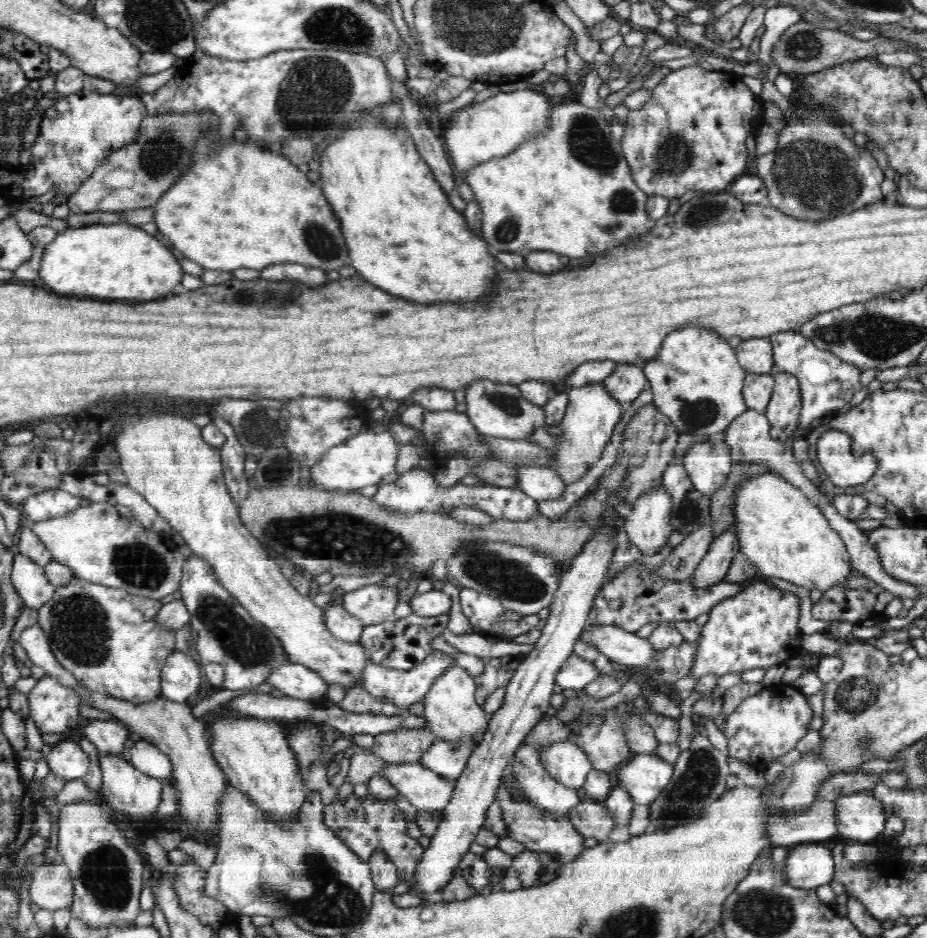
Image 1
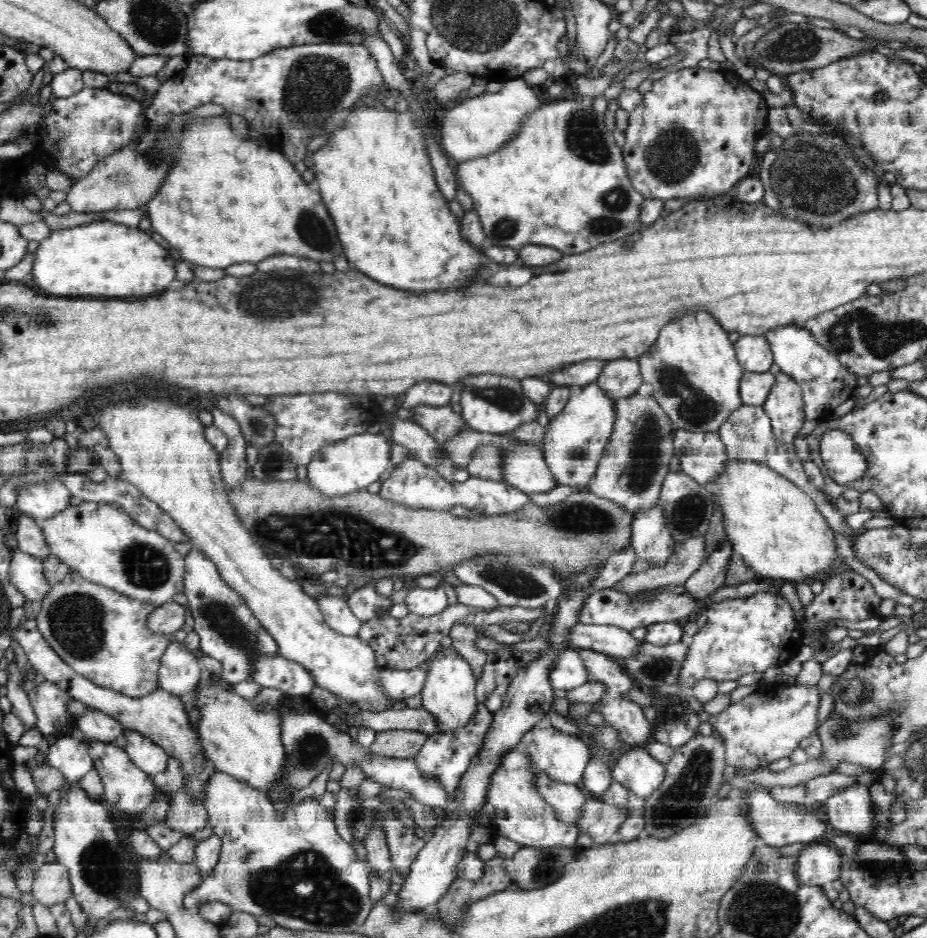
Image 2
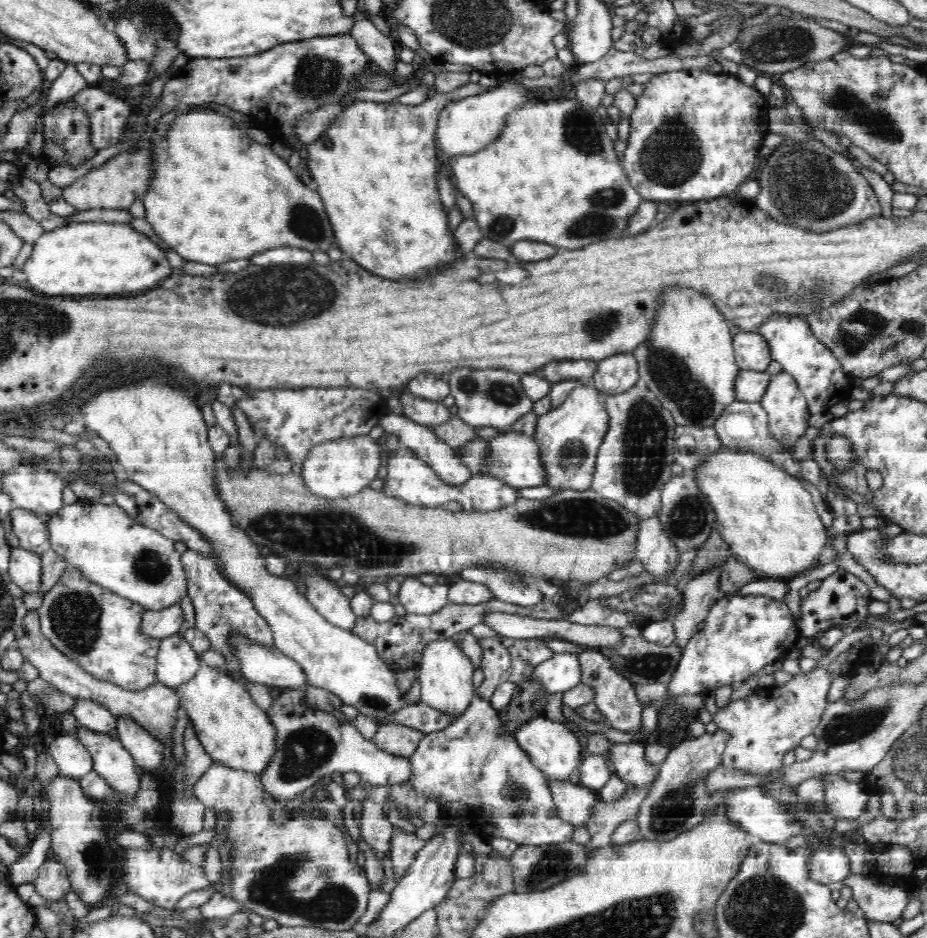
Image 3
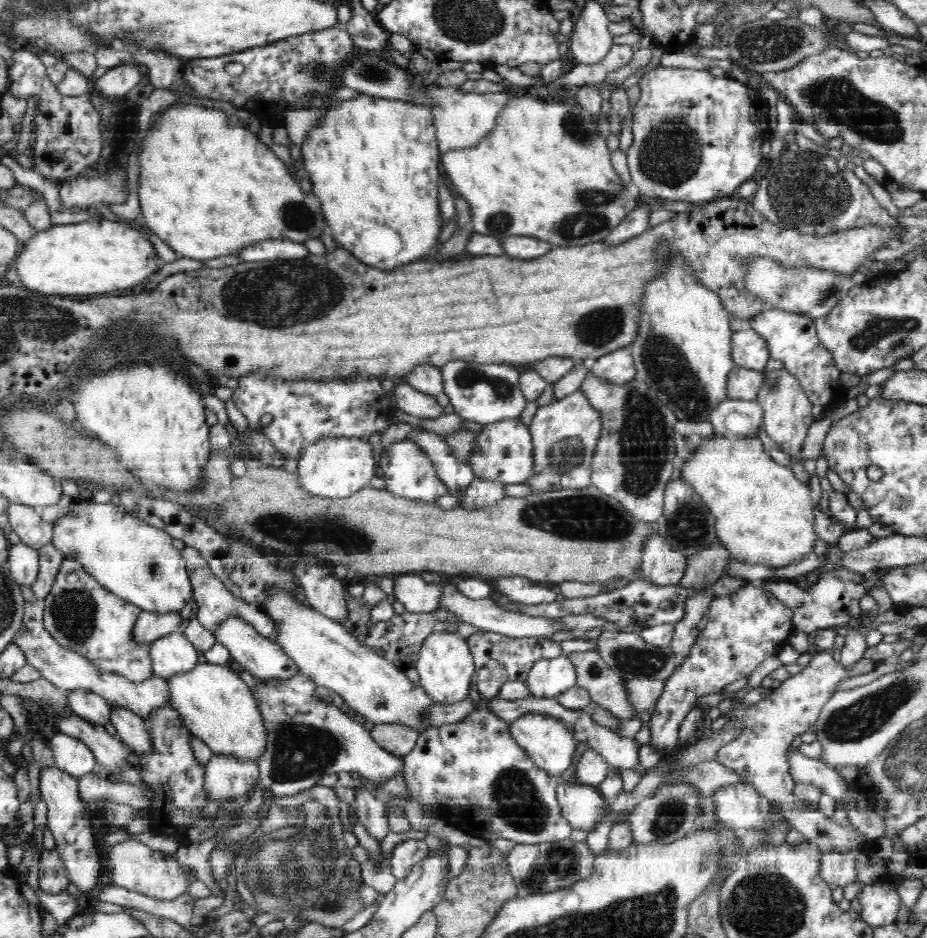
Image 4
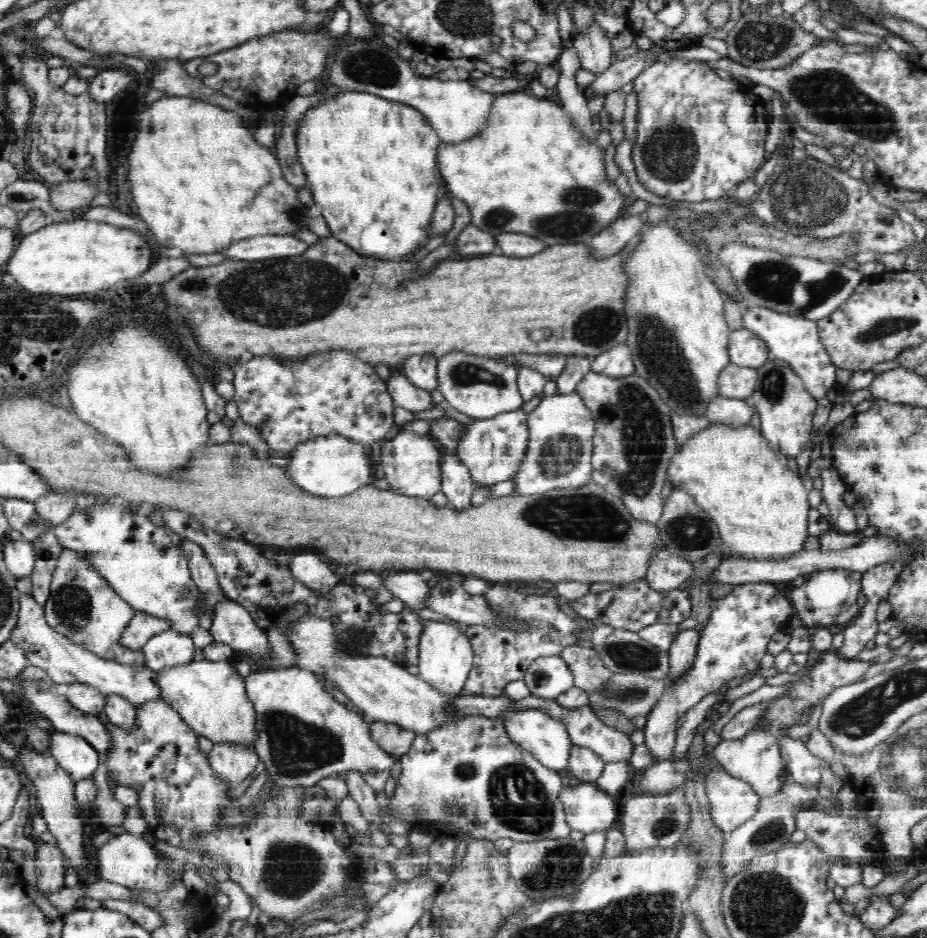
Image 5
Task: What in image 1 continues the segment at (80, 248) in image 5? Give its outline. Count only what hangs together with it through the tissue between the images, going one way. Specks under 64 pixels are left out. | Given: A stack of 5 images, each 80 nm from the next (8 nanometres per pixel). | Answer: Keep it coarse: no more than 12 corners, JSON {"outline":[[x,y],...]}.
{"outline":[[141,226],[68,229],[43,252],[58,294],[156,300],[182,266]]}

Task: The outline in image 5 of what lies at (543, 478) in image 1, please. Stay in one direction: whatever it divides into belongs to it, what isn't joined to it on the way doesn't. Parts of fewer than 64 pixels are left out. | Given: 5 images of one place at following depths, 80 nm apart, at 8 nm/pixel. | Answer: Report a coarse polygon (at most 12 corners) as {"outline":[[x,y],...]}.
{"outline":[[522,407],[463,426],[456,452],[475,483],[517,472],[529,442]]}

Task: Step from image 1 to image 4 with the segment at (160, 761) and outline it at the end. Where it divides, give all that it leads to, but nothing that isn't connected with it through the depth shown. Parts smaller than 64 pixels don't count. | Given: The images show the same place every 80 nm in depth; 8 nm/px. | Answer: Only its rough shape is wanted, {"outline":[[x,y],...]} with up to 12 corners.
{"outline":[[121,706],[110,710],[117,737],[132,752],[150,748],[148,729]]}

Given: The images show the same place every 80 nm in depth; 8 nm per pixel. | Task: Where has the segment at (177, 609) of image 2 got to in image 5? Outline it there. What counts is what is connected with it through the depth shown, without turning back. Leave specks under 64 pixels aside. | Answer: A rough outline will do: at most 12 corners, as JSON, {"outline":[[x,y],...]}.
{"outline":[[136,611],[117,644],[139,651],[157,633],[171,628],[164,619]]}

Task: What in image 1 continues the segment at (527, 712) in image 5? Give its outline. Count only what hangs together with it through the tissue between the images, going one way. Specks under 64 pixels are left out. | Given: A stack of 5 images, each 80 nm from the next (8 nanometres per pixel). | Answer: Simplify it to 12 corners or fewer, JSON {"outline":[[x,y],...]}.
{"outline":[[546,741],[537,756],[553,780],[582,791],[592,765],[576,741]]}

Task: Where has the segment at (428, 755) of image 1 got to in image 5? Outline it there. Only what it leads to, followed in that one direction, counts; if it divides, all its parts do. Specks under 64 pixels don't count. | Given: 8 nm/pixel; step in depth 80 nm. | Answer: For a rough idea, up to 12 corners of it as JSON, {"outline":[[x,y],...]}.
{"outline":[[497,717],[418,733],[393,815],[414,831],[569,837],[560,771]]}

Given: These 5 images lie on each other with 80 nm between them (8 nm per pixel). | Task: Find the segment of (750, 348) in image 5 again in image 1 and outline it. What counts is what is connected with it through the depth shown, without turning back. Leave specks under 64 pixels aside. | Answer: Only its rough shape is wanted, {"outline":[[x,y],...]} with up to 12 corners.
{"outline":[[768,337],[742,340],[735,354],[747,373],[775,366]]}

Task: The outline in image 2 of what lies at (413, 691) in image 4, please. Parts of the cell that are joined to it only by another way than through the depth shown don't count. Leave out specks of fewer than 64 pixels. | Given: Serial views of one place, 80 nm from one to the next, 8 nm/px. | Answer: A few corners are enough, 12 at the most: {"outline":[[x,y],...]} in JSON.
{"outline":[[194,412],[98,416],[122,478],[215,563],[317,686],[395,701],[375,652],[325,623],[237,518]]}

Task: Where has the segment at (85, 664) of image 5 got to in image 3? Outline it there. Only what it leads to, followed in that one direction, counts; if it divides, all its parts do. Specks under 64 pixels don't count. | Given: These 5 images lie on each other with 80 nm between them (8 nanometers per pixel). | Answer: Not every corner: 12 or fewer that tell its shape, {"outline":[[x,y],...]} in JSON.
{"outline":[[28,611],[15,647],[74,699],[104,705],[154,738],[178,722],[175,689],[100,679],[44,636]]}

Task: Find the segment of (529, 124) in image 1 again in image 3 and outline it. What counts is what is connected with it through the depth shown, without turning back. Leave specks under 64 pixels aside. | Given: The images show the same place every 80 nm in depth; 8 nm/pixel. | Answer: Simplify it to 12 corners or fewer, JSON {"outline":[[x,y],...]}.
{"outline":[[505,81],[446,102],[435,140],[450,156],[484,148],[532,102]]}

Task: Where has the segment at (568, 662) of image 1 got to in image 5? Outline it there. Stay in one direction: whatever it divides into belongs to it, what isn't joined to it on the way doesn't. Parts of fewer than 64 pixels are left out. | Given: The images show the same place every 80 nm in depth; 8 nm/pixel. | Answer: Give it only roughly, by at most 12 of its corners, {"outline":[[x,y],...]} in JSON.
{"outline":[[560,655],[536,658],[523,680],[556,699],[575,686]]}

